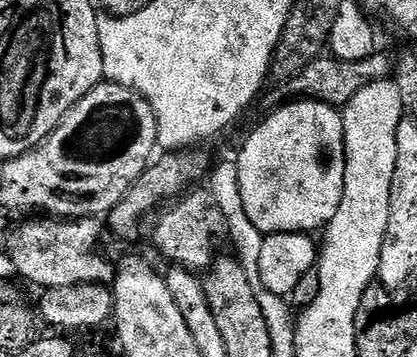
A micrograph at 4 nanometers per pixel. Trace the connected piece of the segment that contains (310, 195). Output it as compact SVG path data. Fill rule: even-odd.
M297 99L277 106L276 111L265 123L260 123L248 135L244 148L240 151L240 159L235 160L238 169L238 185L242 189L242 205L246 209L246 217L254 221L254 225L263 235L286 235L289 233L316 233L327 228L328 222L338 213L338 205L344 192L344 117L337 108L320 103L316 99Z

